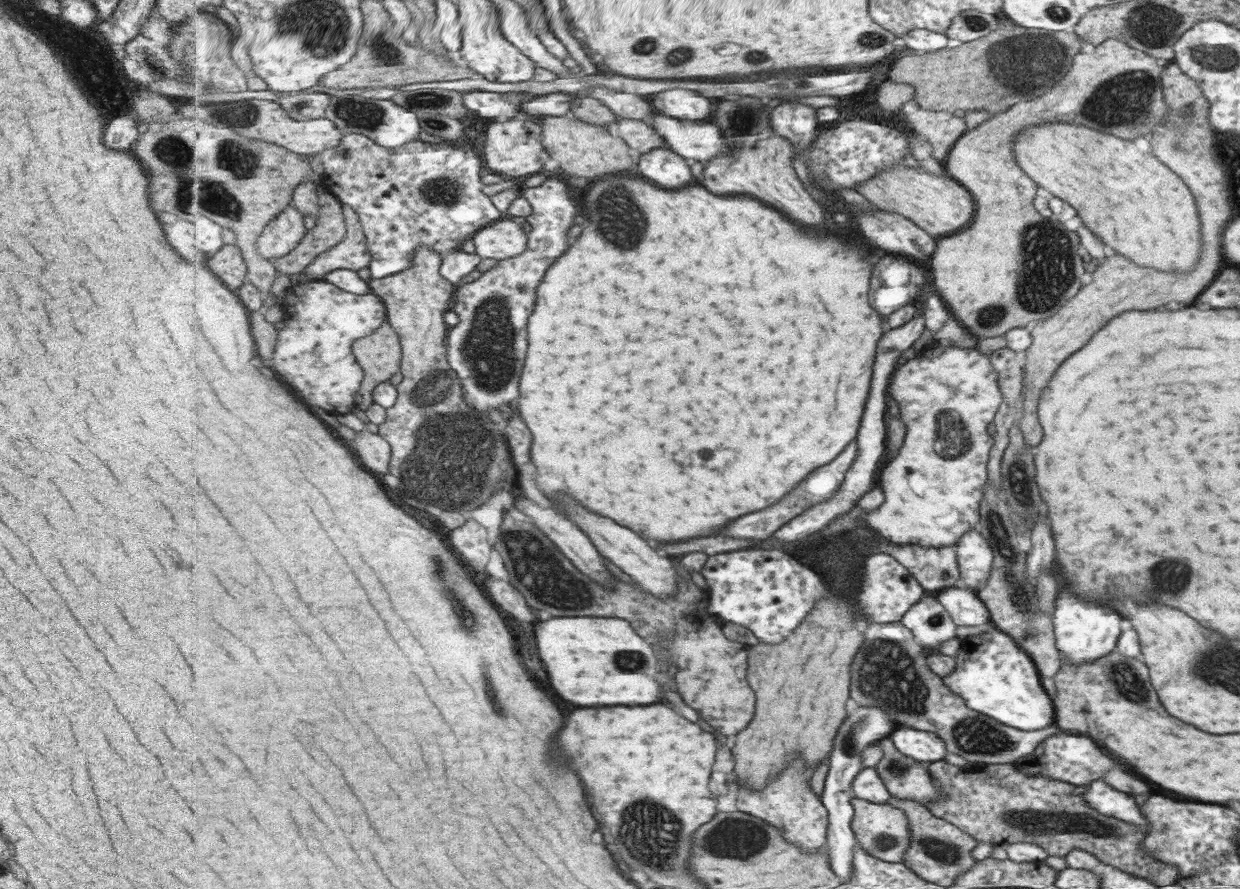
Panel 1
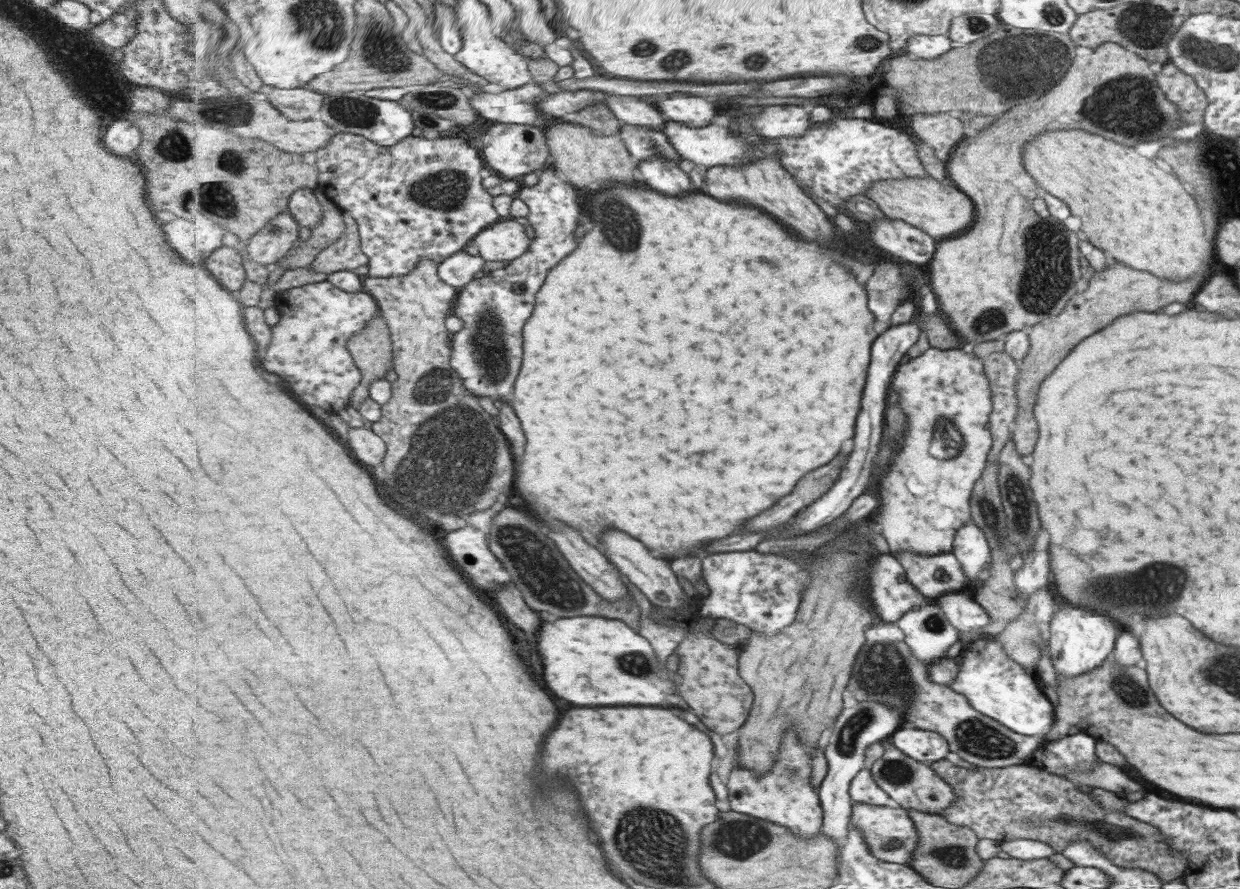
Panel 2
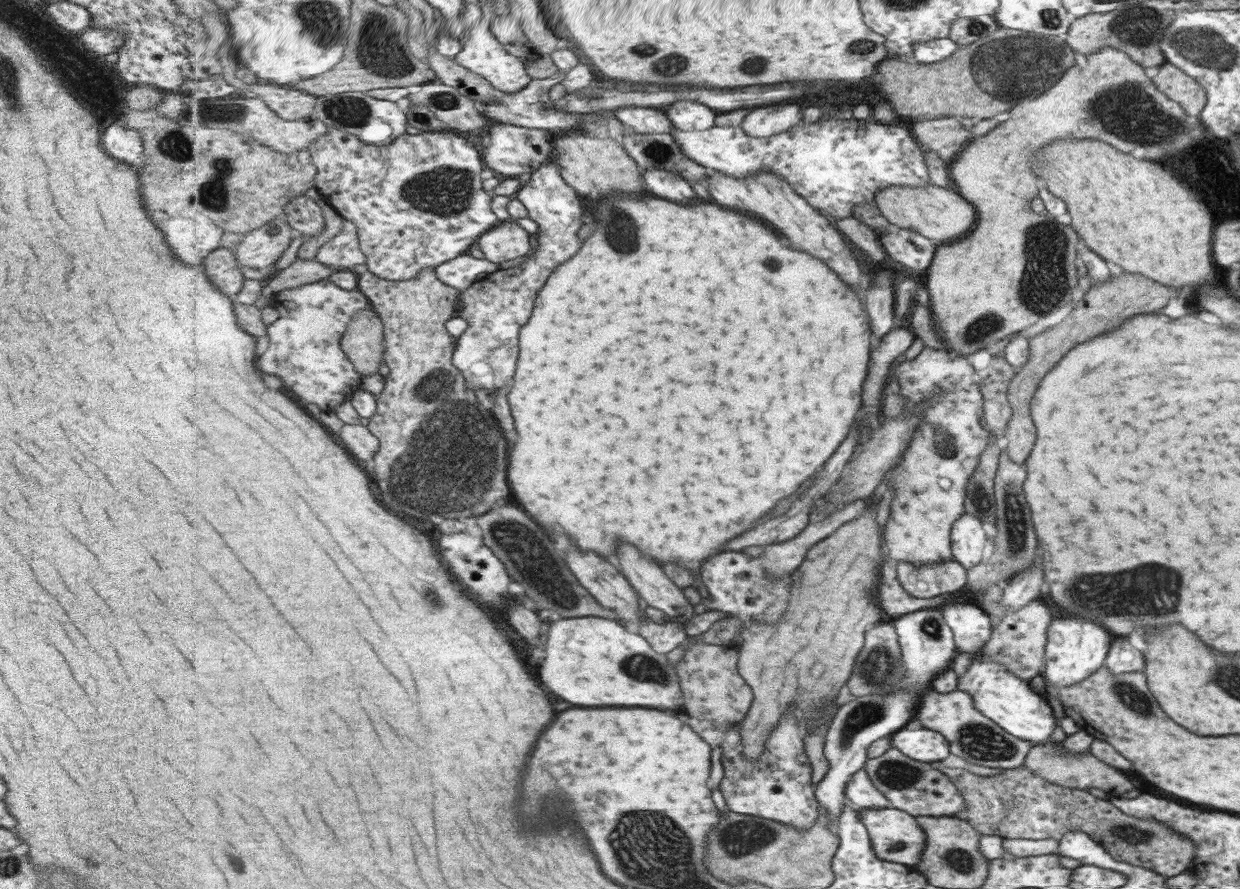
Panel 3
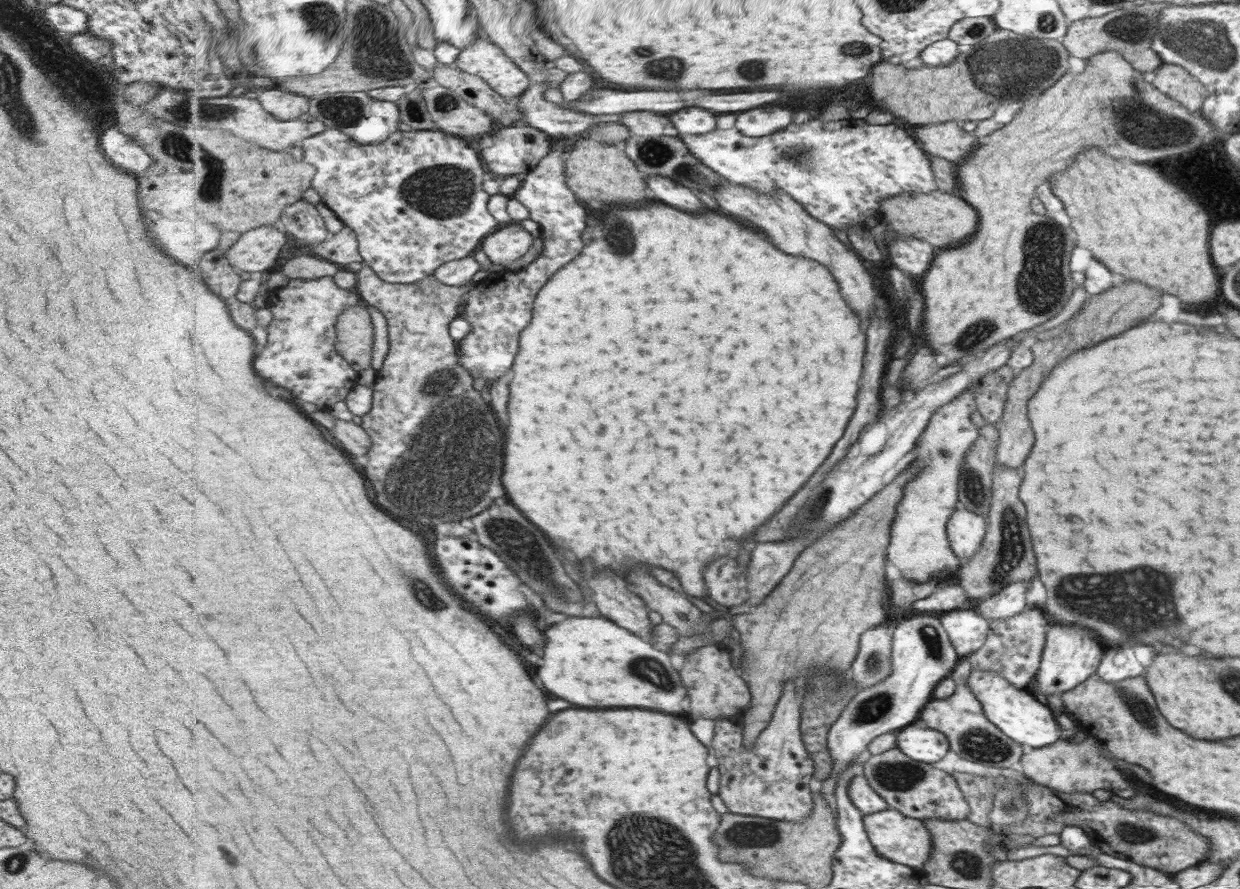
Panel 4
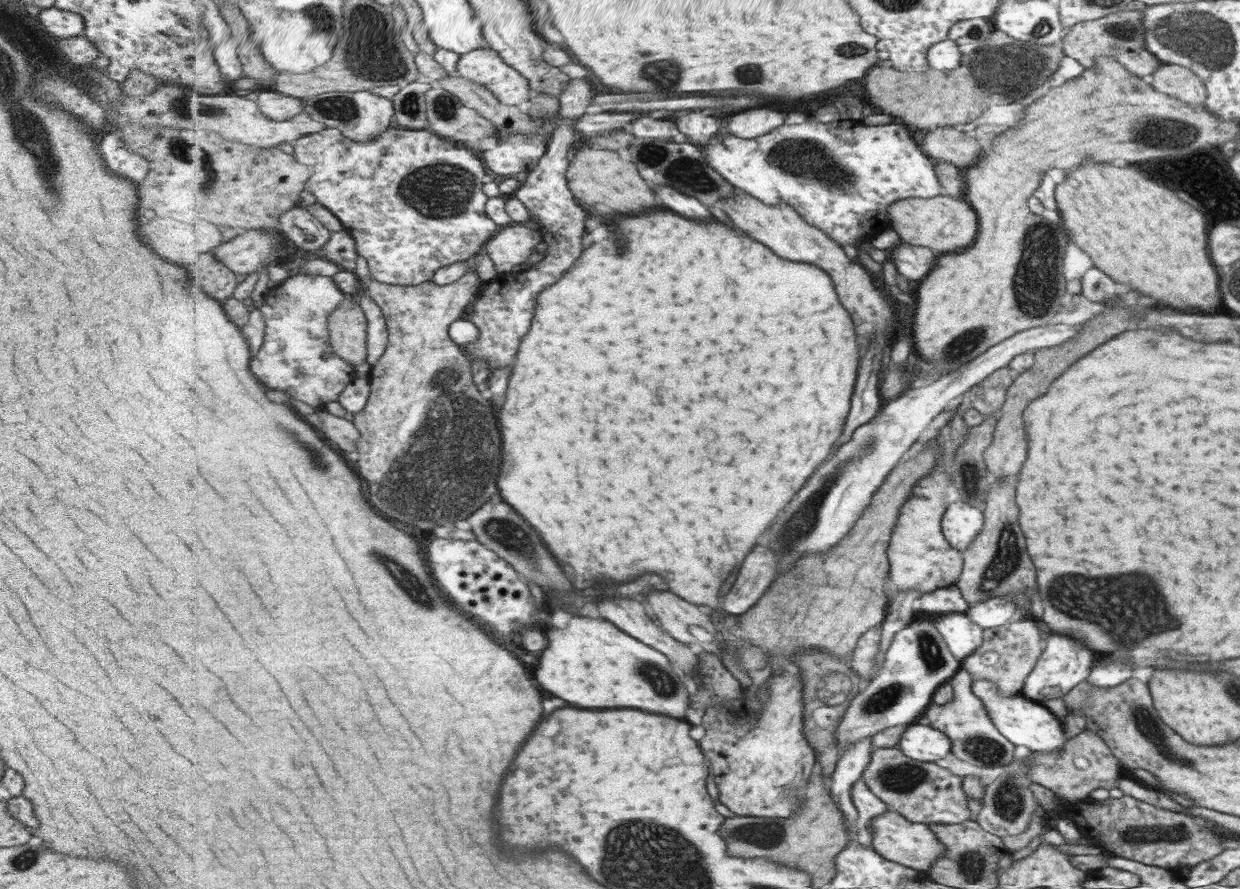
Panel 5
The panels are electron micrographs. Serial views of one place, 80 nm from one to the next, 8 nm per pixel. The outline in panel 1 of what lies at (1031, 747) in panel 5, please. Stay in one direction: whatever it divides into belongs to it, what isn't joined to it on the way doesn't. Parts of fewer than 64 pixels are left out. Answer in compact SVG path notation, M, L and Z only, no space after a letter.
M991 622L989 630L979 635L971 635L963 639L961 646L952 658L955 662L953 672L942 676L942 682L946 686L951 686L955 695L963 699L966 706L971 706L971 710L986 714L989 718L994 718L997 722L1005 726L1015 727L1019 730L1039 730L1045 728L1047 724L1053 722L1053 708L1051 700L1047 698L1046 692L1039 686L1037 672L1033 662L1017 648L1009 635L995 630Z

